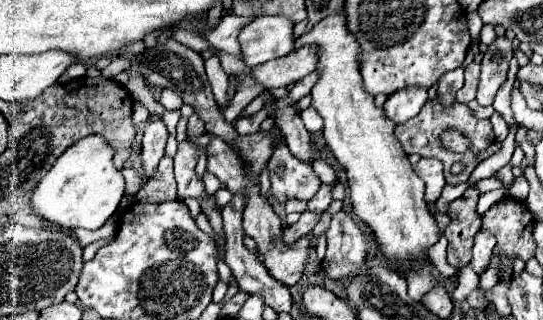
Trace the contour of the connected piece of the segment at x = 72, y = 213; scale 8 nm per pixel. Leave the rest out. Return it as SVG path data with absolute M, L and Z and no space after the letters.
M87 136L63 152L51 170L39 180L31 194L31 210L35 216L57 226L77 230L97 230L117 210L125 192L125 180L111 162L113 150L99 136Z

